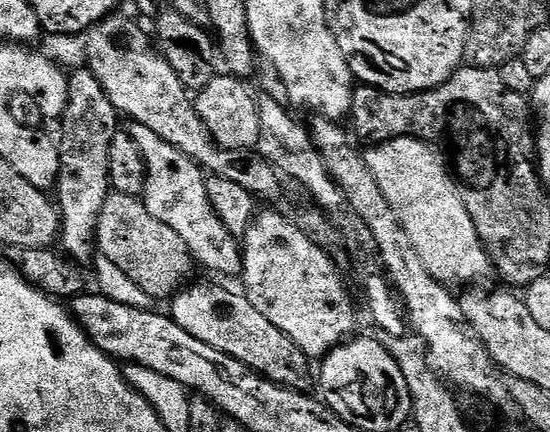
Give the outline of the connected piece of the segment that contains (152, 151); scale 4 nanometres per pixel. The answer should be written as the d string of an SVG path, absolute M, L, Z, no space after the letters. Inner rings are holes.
M131 123L128 131L146 167L146 185L140 199L146 203L148 214L152 214L152 218L160 218L164 226L172 226L172 230L184 238L188 250L201 267L203 264L210 272L237 277L242 271L242 244L239 237L233 236L224 222L220 222L216 210L212 210L203 169L195 160L188 158L188 154L164 142L160 134L148 130L148 126Z

